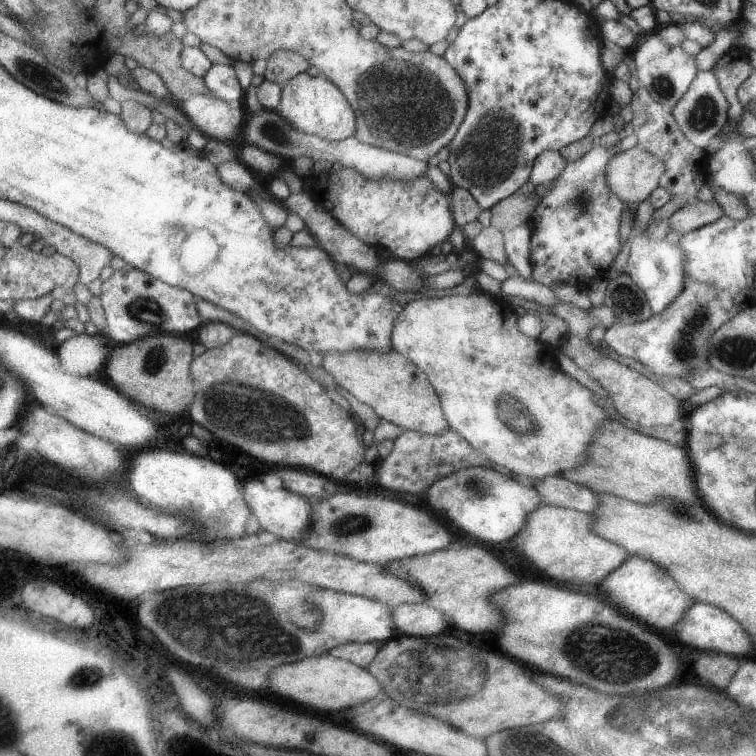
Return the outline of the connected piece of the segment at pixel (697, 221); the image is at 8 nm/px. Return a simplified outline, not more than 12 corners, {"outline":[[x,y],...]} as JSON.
{"outline":[[697,201],[680,206],[669,231],[685,234],[723,216],[721,207]]}

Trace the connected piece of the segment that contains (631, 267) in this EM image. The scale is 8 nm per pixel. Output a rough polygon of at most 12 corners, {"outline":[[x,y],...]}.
{"outline":[[644,232],[624,266],[660,313],[682,290],[685,262],[677,242]]}

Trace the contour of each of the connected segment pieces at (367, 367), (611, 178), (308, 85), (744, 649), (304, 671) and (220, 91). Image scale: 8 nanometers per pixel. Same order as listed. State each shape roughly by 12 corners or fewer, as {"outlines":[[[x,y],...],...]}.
{"outlines":[[[397,349],[323,353],[338,386],[405,430],[450,428],[429,375]],[[637,146],[605,166],[609,190],[637,205],[658,186],[662,162]],[[323,74],[282,86],[280,115],[330,141],[355,137],[356,110]],[[693,601],[675,623],[681,644],[736,657],[743,627],[723,609]],[[331,652],[270,670],[265,691],[337,712],[386,695]],[[215,64],[204,79],[214,96],[238,104],[246,95],[233,65]]]}

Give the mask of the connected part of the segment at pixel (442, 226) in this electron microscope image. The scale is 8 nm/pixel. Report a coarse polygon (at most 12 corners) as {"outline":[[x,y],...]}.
{"outline":[[315,175],[310,194],[367,244],[413,263],[455,230],[427,176]]}

